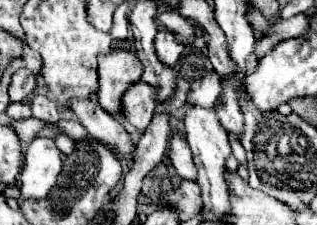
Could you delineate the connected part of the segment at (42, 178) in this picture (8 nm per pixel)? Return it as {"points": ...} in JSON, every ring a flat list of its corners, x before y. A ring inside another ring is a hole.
{"points":[[34,138,26,152,26,164,20,174,24,198,46,198,54,188,62,168,62,154,50,138]]}

